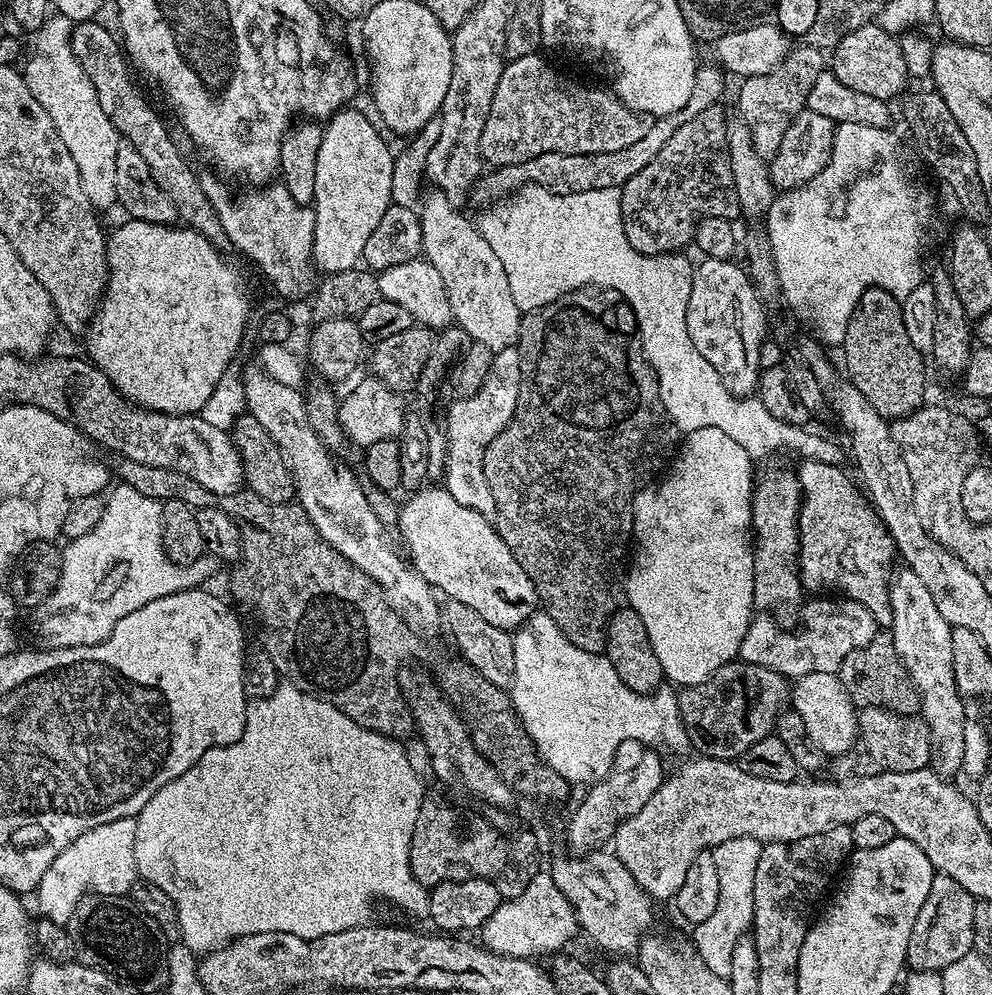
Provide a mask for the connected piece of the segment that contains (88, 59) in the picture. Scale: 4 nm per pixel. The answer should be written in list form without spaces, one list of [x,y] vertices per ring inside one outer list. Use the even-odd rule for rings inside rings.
[[[95,19],[82,20],[73,27],[72,49],[82,70],[86,70],[86,78],[90,78],[90,86],[94,86],[94,94],[98,94],[98,106],[102,106],[106,118],[110,118],[110,122],[127,144],[134,146],[134,150],[142,154],[146,166],[150,166],[150,175],[153,176],[154,182],[158,182],[166,198],[174,202],[177,217],[187,227],[202,234],[202,238],[209,240],[213,246],[223,249],[228,244],[228,238],[222,230],[222,222],[214,206],[210,206],[210,198],[206,198],[202,190],[197,172],[192,170],[180,153],[179,146],[172,141],[163,118],[148,105],[147,98],[140,93],[140,88],[132,77],[133,69],[121,41],[114,32],[112,37],[110,29],[96,23],[100,22]]]

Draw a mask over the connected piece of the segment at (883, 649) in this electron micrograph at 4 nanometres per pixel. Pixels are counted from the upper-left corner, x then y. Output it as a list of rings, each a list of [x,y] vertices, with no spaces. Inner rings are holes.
[[[877,631],[876,637],[858,650],[850,650],[842,662],[840,681],[846,686],[853,704],[865,708],[885,708],[899,716],[914,716],[920,710],[920,695],[906,670],[891,635],[887,631]]]

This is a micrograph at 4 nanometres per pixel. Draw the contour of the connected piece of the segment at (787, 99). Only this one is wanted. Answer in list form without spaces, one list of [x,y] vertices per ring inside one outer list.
[[[812,46],[793,47],[782,63],[766,74],[745,77],[739,84],[739,119],[749,126],[754,149],[764,161],[778,152],[790,122],[805,109],[815,79],[826,68],[826,58]]]

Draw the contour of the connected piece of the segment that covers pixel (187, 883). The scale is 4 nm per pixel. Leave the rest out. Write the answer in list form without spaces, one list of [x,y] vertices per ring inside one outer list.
[[[284,682],[274,690],[274,694],[249,703],[246,726],[238,742],[206,750],[206,754],[202,754],[202,758],[198,758],[198,762],[194,762],[186,774],[174,778],[174,782],[166,782],[166,786],[162,786],[162,790],[158,790],[158,794],[154,794],[154,798],[142,806],[134,818],[136,871],[139,879],[154,882],[154,886],[170,894],[170,902],[174,902],[174,910],[178,910],[180,940],[197,954],[214,952],[250,934],[281,932],[298,934],[298,938],[309,940],[322,938],[326,934],[338,934],[338,930],[357,928],[373,919],[372,899],[375,896],[412,916],[423,917],[428,910],[429,889],[420,884],[410,870],[410,838],[414,838],[414,822],[418,822],[420,807],[426,799],[424,786],[425,781],[414,774],[405,745],[399,739],[366,730],[358,726],[354,718],[346,718],[338,706],[330,706],[330,702],[321,696],[306,694]]]

